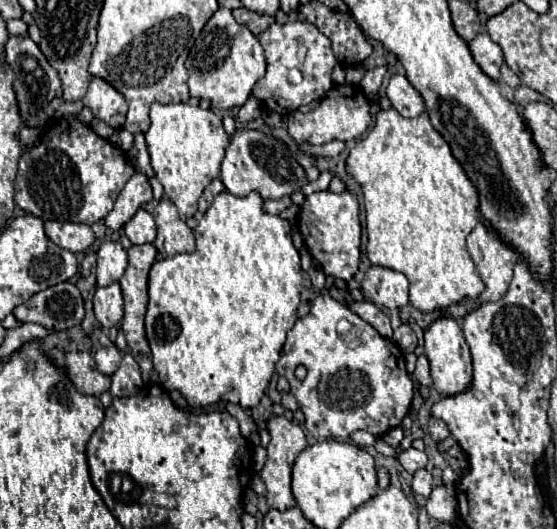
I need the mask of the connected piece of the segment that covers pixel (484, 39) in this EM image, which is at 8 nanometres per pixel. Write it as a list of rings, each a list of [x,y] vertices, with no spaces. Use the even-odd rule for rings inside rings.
[[[479,33],[471,43],[469,43],[471,55],[475,63],[481,67],[481,71],[491,77],[493,81],[499,79],[499,67],[503,63],[503,53],[497,43],[489,39],[487,33]]]

